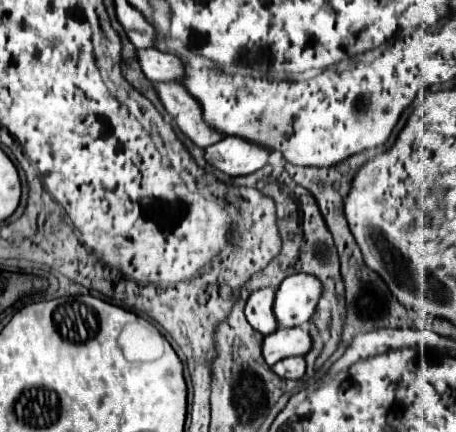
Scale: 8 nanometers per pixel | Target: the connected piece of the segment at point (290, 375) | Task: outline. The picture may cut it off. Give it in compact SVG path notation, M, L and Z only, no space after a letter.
M287 357L273 365L273 371L283 379L301 379L305 373L305 359L303 357Z

